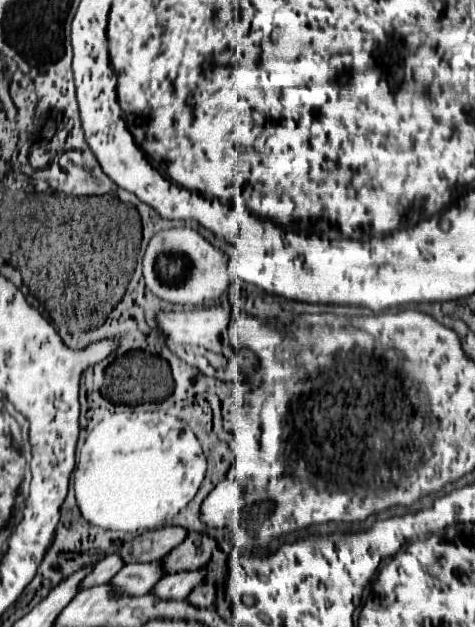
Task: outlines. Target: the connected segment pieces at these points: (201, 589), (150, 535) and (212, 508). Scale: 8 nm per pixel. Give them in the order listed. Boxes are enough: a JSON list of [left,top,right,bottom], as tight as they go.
[[187,582,217,608],[121,526,187,562],[201,478,243,528]]

